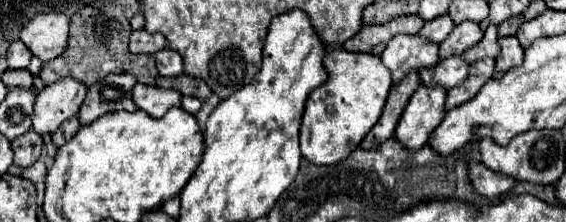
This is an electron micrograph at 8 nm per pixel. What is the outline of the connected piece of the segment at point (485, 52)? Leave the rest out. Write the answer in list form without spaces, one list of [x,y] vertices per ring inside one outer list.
[[[489,25],[489,27],[485,29],[483,39],[481,39],[477,45],[473,45],[471,49],[467,49],[467,51],[463,53],[463,57],[465,57],[465,61],[475,63],[477,59],[497,57],[499,53],[501,53],[501,47],[499,47],[499,43],[497,43],[497,25]]]

